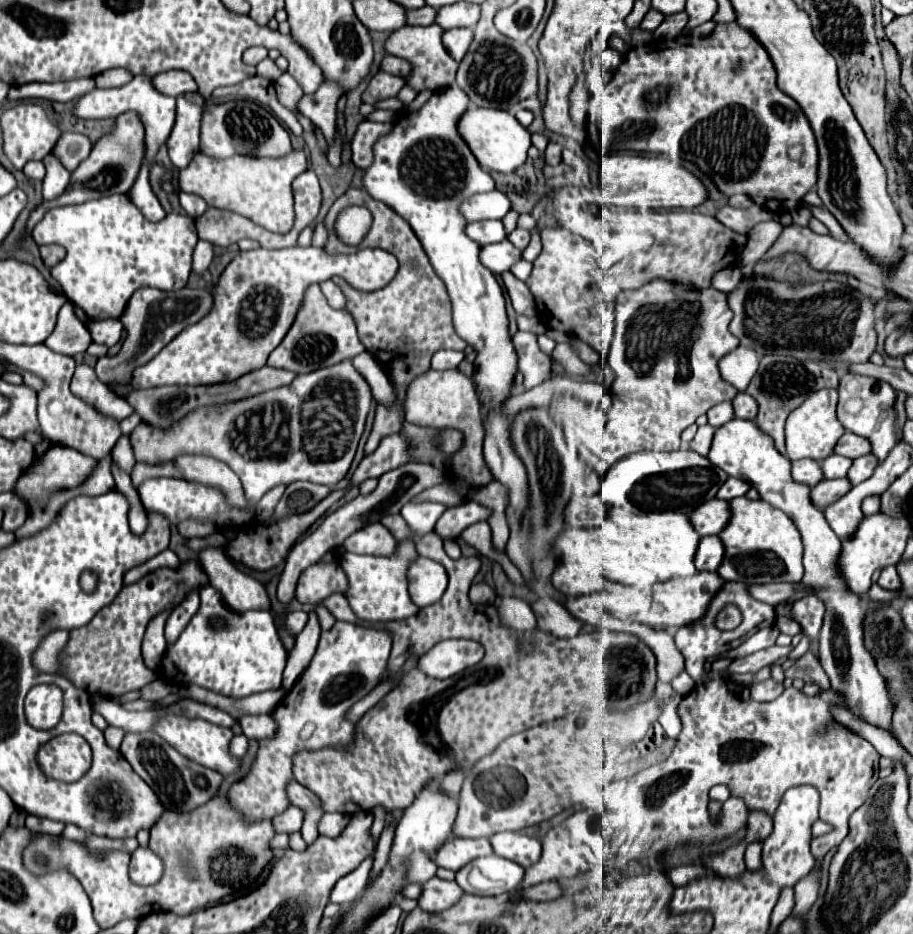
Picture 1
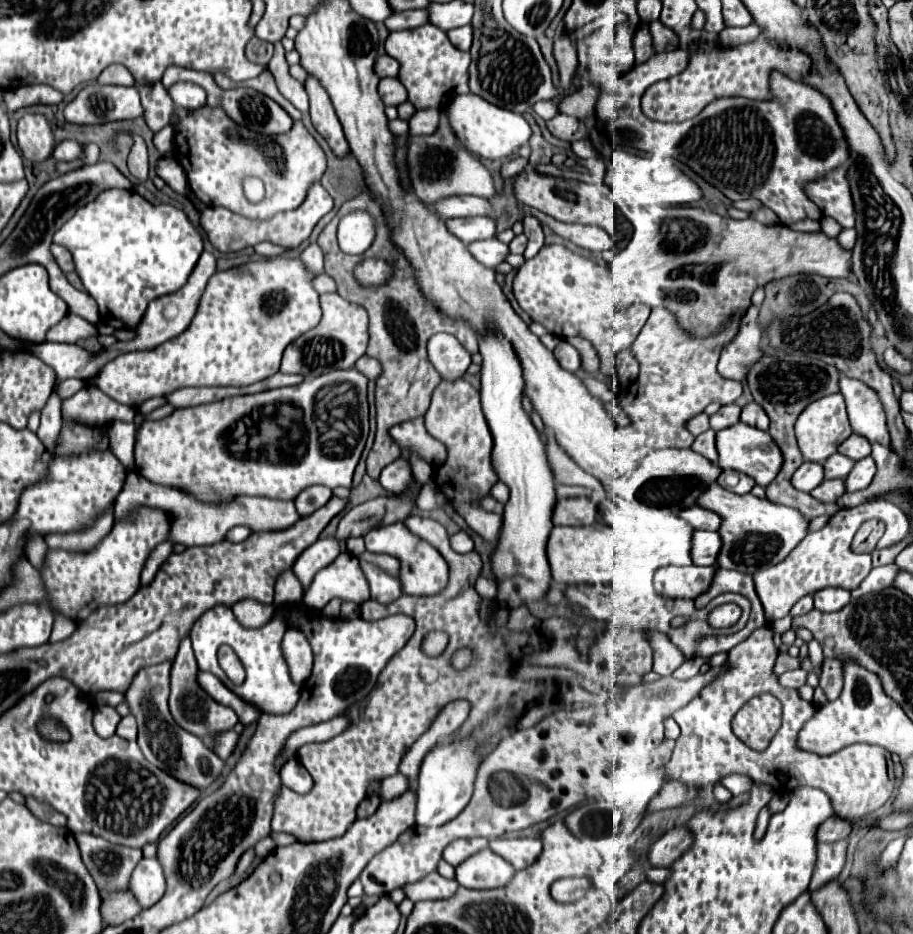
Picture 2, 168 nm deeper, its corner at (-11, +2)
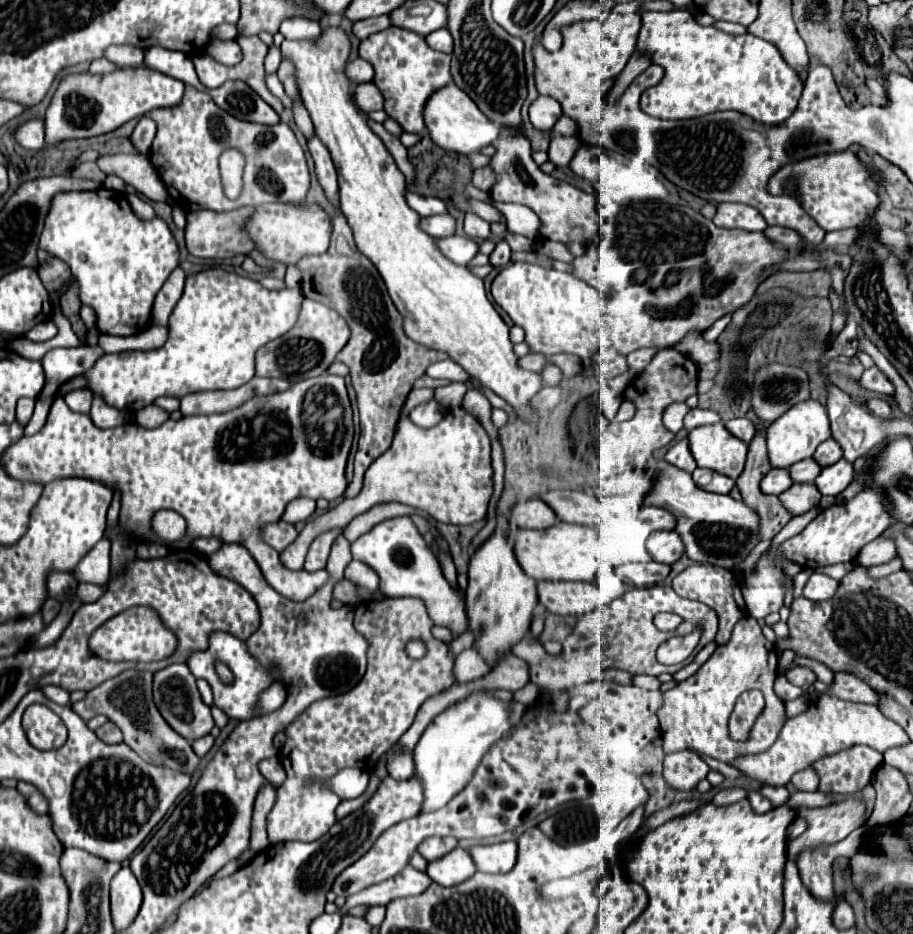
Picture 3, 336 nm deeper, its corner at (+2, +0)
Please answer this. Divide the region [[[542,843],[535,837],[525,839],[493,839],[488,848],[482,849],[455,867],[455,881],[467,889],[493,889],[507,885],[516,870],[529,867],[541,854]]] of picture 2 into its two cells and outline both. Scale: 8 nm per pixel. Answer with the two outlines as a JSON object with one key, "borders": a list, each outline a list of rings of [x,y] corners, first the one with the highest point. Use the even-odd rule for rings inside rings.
{"borders":[[[[535,837],[525,839],[493,839],[488,841],[488,848],[505,859],[516,870],[529,867],[541,854],[542,843]]],[[[491,848],[482,849],[455,867],[455,881],[467,889],[493,889],[507,885],[516,869]]]]}

